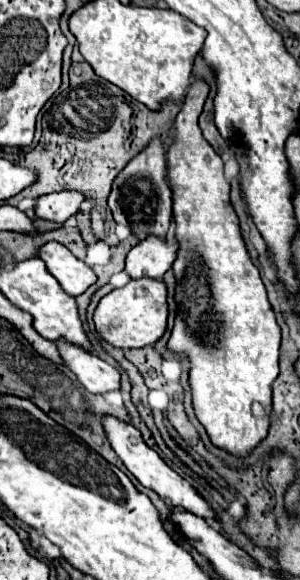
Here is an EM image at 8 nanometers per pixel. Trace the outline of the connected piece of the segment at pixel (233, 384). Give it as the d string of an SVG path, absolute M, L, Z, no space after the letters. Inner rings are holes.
M196 80L190 84L178 116L174 118L174 138L168 148L168 174L166 180L172 188L174 224L178 254L172 264L176 276L176 304L178 312L168 340L168 350L186 354L190 362L188 384L192 392L192 408L198 422L204 426L212 444L228 454L246 458L268 434L272 412L272 382L278 376L278 350L280 326L276 324L272 306L266 296L264 282L258 268L248 256L240 236L238 216L230 204L230 184L224 178L224 162L208 144L198 128L198 116L208 96L208 84ZM252 402L260 402L266 410L262 420L254 418Z

